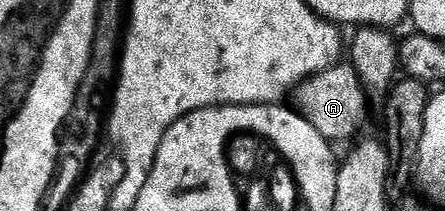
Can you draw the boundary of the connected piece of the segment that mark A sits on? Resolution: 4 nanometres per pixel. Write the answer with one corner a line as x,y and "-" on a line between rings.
342,61
337,66
321,71
305,80
300,87
296,88
297,95
296,110
330,144
345,143
348,139
356,140
361,130
365,127
365,122
369,119
369,103
371,96
366,91
359,73
353,68
352,62

